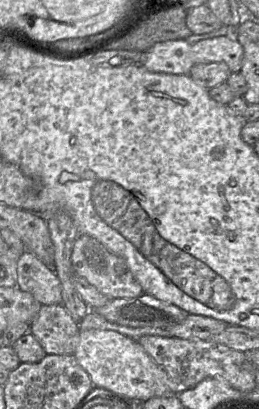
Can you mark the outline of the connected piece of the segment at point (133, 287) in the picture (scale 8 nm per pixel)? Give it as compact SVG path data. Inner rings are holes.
M78 235L73 246L71 260L75 274L85 278L109 298L130 299L143 294L141 285L132 275L126 261L108 251L98 240L89 235Z

